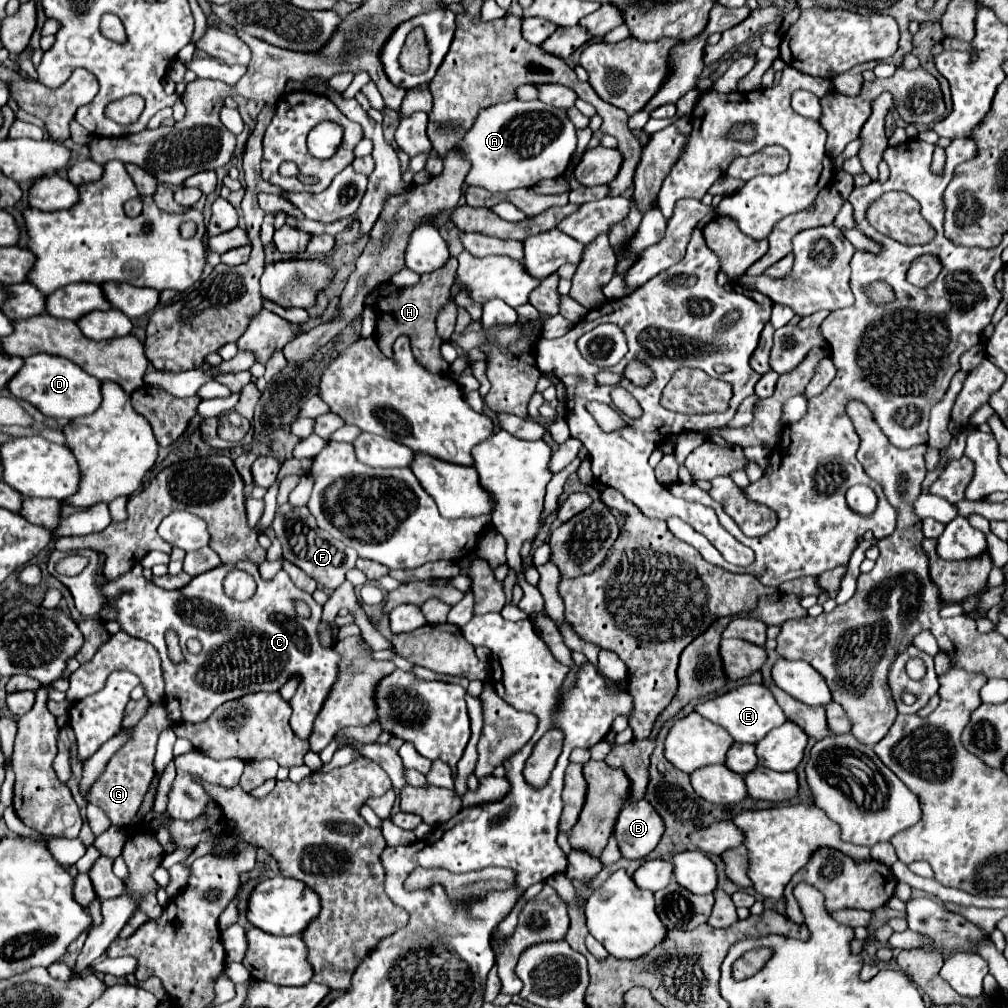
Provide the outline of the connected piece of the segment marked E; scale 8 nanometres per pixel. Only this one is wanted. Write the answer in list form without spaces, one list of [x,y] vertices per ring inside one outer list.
[[[740,685],[738,689],[732,689],[724,695],[700,701],[694,707],[694,711],[700,713],[704,719],[724,727],[732,735],[732,739],[739,743],[756,743],[768,731],[772,731],[774,727],[780,727],[786,721],[782,709],[778,707],[772,693],[764,685]]]

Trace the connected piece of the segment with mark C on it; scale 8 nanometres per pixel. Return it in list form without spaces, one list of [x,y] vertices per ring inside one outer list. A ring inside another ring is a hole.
[[[78,549],[78,551],[72,551],[72,553],[78,553],[78,555],[84,555],[90,559],[90,565],[84,569],[82,575],[78,577],[66,577],[66,575],[58,575],[54,565],[58,559],[66,557],[64,551],[52,551],[50,555],[50,561],[48,561],[48,571],[50,575],[54,575],[58,581],[62,581],[68,591],[72,593],[74,597],[74,605],[76,609],[84,615],[84,617],[96,617],[104,607],[110,607],[110,609],[116,609],[116,621],[120,623],[122,631],[132,635],[132,637],[138,637],[142,641],[148,641],[150,645],[156,647],[156,651],[160,653],[160,659],[162,659],[162,675],[164,675],[164,697],[166,697],[166,711],[168,711],[168,719],[172,723],[202,723],[206,721],[216,707],[220,707],[222,703],[230,701],[230,699],[238,699],[238,697],[244,697],[246,693],[258,693],[258,691],[278,691],[286,679],[294,673],[300,675],[300,685],[298,685],[298,691],[296,695],[292,697],[292,719],[290,719],[290,725],[294,729],[294,733],[298,733],[298,737],[308,737],[310,735],[310,729],[312,729],[312,721],[314,717],[318,715],[332,683],[336,681],[336,675],[338,675],[338,669],[336,669],[336,663],[338,663],[338,655],[334,653],[334,649],[324,649],[320,647],[318,643],[318,633],[316,633],[316,627],[320,623],[320,613],[322,613],[322,607],[312,599],[310,593],[298,589],[292,579],[284,573],[284,571],[278,571],[278,575],[270,581],[262,579],[260,573],[258,573],[258,565],[256,563],[250,563],[248,559],[246,561],[240,561],[236,565],[218,565],[206,573],[200,573],[198,577],[194,577],[186,587],[182,589],[174,589],[174,591],[168,591],[168,589],[162,589],[162,587],[156,587],[152,581],[148,581],[144,575],[142,575],[142,565],[134,565],[128,573],[116,577],[116,579],[110,579],[104,575],[98,559],[100,559],[100,553],[94,551],[94,549]],[[230,569],[244,569],[248,571],[256,583],[258,583],[258,589],[254,593],[254,597],[250,597],[248,601],[236,601],[232,597],[228,597],[222,589],[222,581],[224,581],[224,575],[230,571]],[[124,587],[130,587],[132,589],[132,595],[120,595],[120,591]],[[292,599],[304,599],[308,605],[310,605],[310,619],[302,619],[296,615],[294,607],[292,607]],[[166,629],[174,629],[180,633],[180,645],[182,645],[182,653],[184,653],[184,663],[182,665],[172,665],[166,657],[166,643],[164,643],[164,631]],[[188,639],[198,639],[202,643],[202,651],[198,655],[190,653],[186,649],[186,641]]]

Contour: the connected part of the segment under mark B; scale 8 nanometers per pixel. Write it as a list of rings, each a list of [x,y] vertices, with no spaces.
[[[646,799],[634,801],[622,809],[614,837],[624,859],[644,859],[662,837],[662,819]]]

